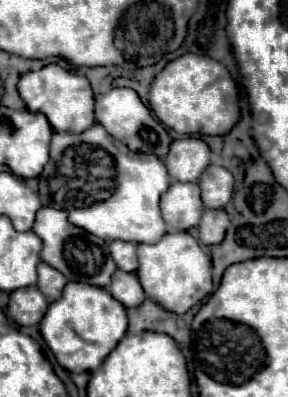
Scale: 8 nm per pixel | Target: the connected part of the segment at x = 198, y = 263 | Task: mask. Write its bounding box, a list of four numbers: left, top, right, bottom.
[136,232,212,314]

